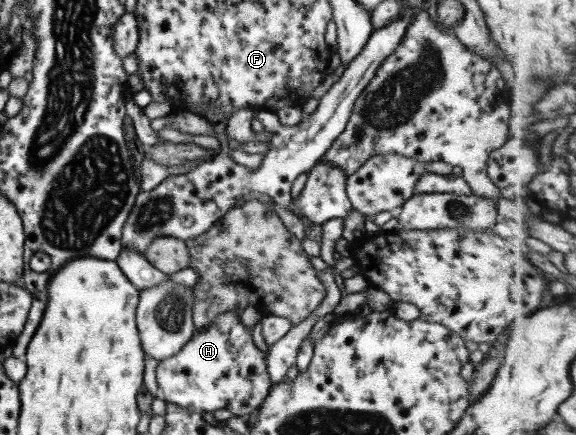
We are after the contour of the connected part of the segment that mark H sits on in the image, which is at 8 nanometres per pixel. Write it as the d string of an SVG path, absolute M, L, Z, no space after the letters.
M236 312L219 314L206 330L195 330L174 356L158 361L154 374L160 399L198 414L224 408L236 417L248 415L269 392L265 354L254 345Z

